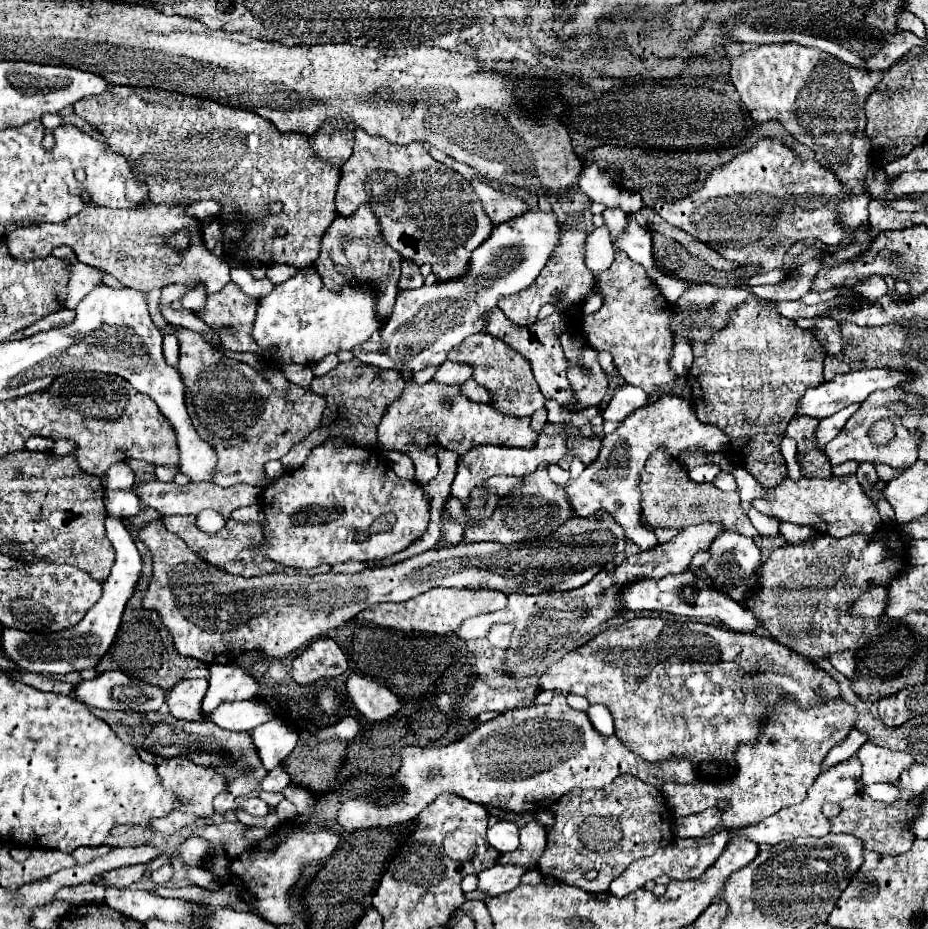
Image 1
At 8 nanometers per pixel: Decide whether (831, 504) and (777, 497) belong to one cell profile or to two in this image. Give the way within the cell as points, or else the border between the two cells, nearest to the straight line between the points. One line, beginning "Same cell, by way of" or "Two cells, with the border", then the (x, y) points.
Same cell, by way of (805, 495)

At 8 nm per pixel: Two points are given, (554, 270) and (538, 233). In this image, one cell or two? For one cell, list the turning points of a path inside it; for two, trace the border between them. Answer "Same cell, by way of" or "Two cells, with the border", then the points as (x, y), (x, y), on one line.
Two cells, with the border (507, 297), (528, 289), (535, 282), (539, 273), (547, 265), (553, 251), (555, 251), (556, 244), (560, 242), (560, 236), (565, 229)

